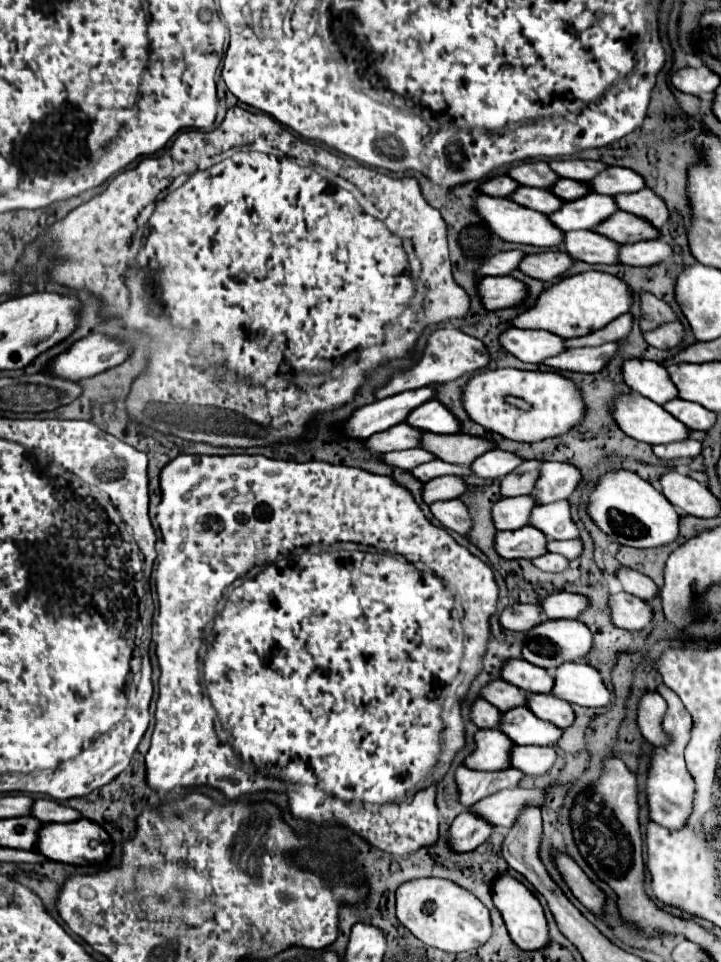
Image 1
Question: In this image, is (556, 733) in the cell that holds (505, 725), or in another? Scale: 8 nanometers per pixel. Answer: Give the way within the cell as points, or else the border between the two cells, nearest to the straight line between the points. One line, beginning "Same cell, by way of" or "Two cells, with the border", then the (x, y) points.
Same cell, by way of (506, 727)

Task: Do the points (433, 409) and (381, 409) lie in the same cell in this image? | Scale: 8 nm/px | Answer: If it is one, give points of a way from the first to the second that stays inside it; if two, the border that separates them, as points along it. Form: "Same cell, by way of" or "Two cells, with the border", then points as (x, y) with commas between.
Two cells, with the border (406, 421), (408, 414), (414, 408), (421, 406), (422, 404), (424, 404), (424, 402), (428, 402), (428, 400), (436, 399)

